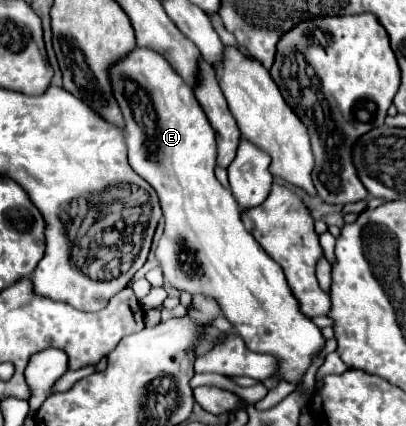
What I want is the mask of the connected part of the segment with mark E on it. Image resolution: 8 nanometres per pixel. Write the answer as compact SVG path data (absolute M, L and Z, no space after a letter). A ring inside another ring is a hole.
M139 47L111 67L111 85L127 125L125 143L129 149L129 163L135 173L139 173L159 193L165 231L157 245L155 257L163 269L165 283L169 283L177 291L187 291L191 295L201 293L215 299L221 315L241 335L247 349L255 353L267 353L277 359L277 377L269 377L263 381L267 389L275 387L279 381L299 385L307 369L313 365L315 357L323 351L325 337L321 329L311 321L311 317L301 311L301 305L293 295L281 265L265 253L265 249L243 225L241 207L231 191L217 181L213 173L217 157L215 133L201 105L195 101L193 89L173 71L165 57L151 49Z

